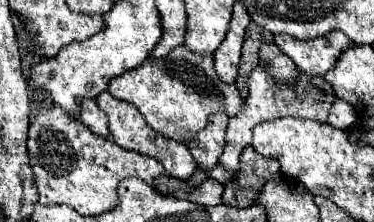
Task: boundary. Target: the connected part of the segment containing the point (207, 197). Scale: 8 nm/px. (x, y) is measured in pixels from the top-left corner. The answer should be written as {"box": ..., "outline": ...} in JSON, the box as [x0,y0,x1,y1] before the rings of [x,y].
{"box":[173,178,223,206],"outline":[[[207,178],[193,192],[175,192],[173,196],[187,198],[187,200],[197,202],[197,204],[203,204],[203,206],[215,206],[215,204],[221,204],[221,194],[223,194],[223,184],[221,182],[215,182],[213,178]]]}

